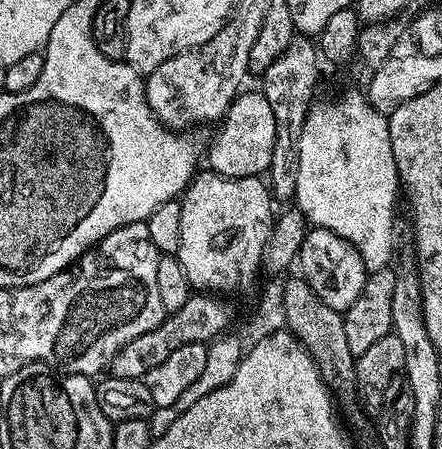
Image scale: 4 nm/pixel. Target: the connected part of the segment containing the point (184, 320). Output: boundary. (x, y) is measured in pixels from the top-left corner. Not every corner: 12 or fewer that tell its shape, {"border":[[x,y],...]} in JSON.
{"border":[[199,292],[119,347],[116,378],[146,379],[177,348],[220,337],[223,301]]}

